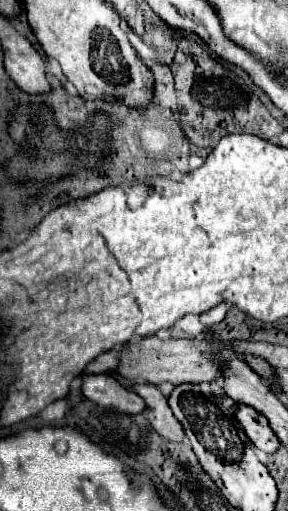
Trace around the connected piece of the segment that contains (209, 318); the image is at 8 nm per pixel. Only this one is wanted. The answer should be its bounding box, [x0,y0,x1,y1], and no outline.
[200,304,228,326]

